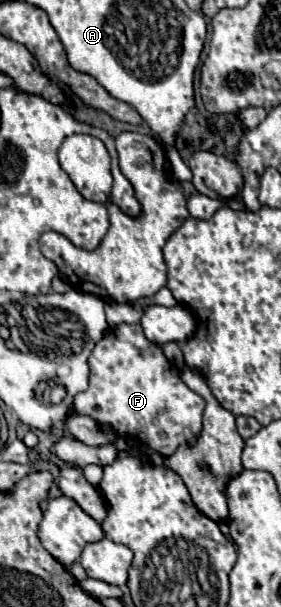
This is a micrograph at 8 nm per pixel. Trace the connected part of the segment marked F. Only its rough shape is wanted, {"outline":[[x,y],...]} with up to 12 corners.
{"outline":[[140,324],[106,332],[72,410],[168,456],[204,398]]}

